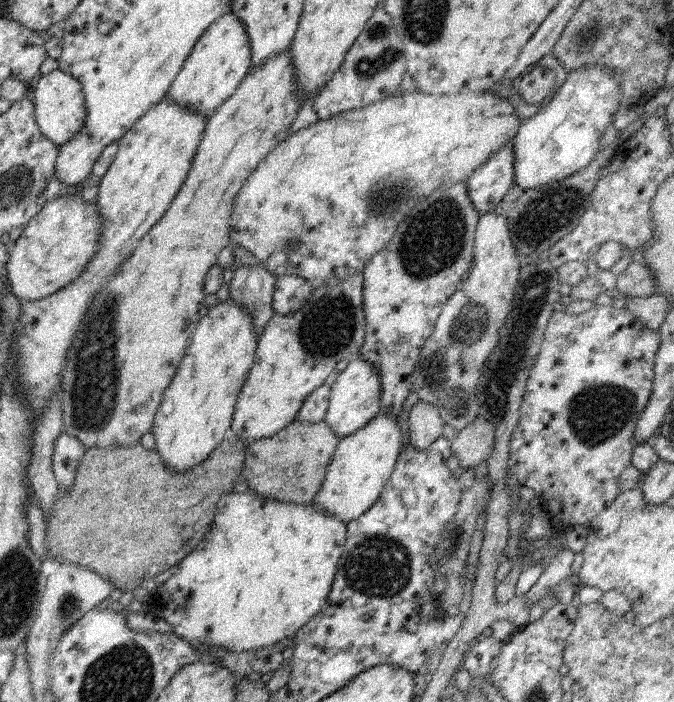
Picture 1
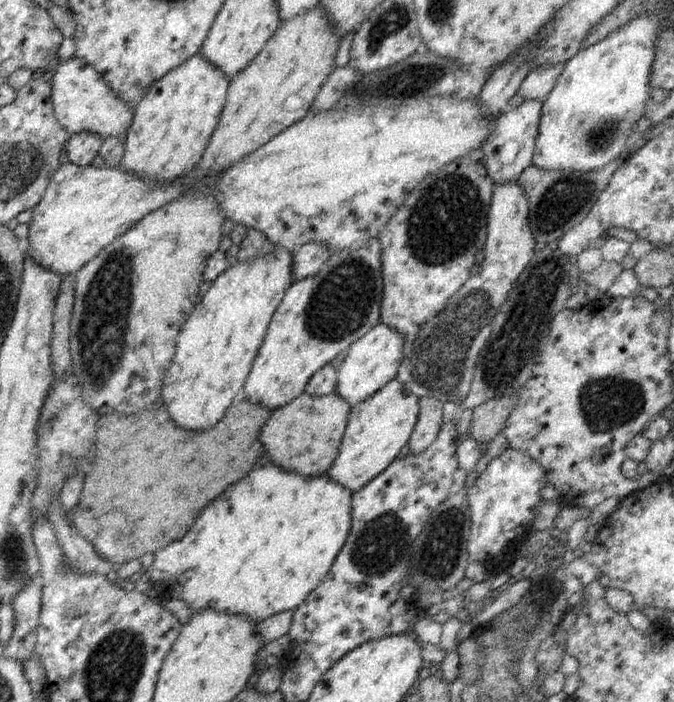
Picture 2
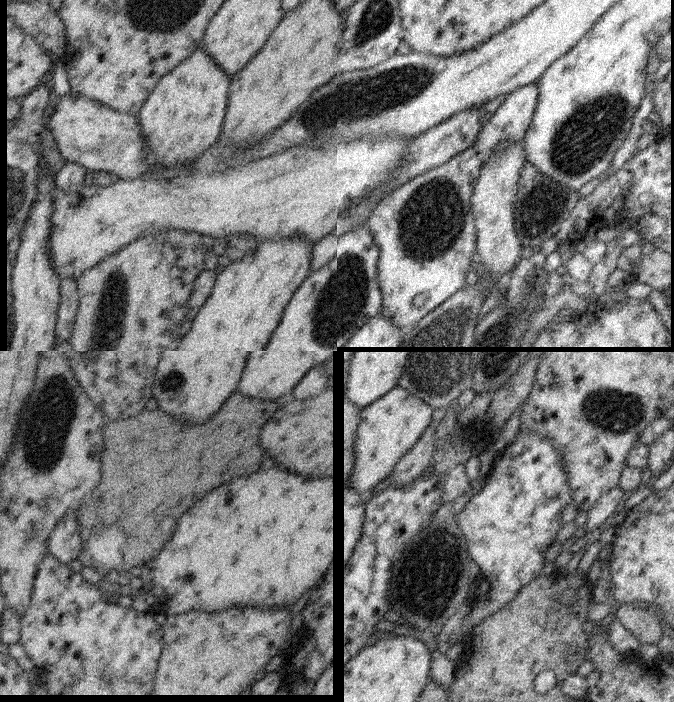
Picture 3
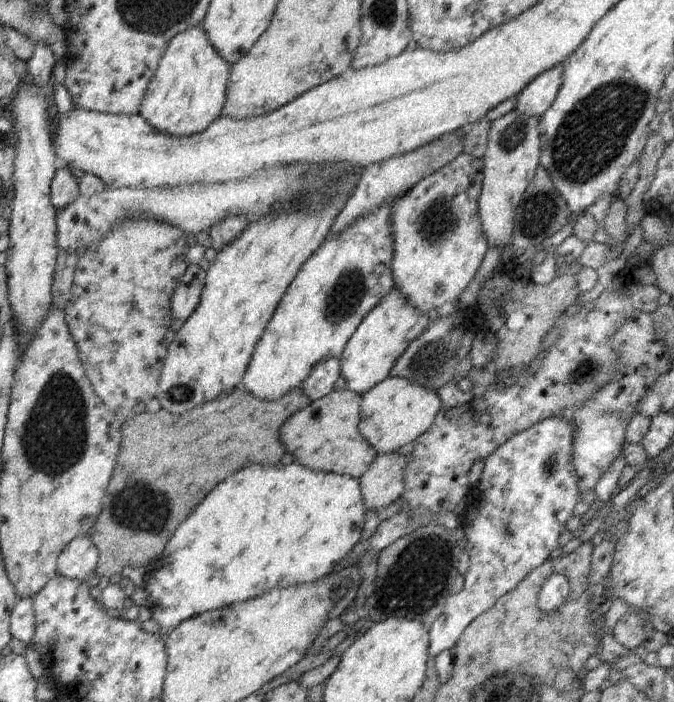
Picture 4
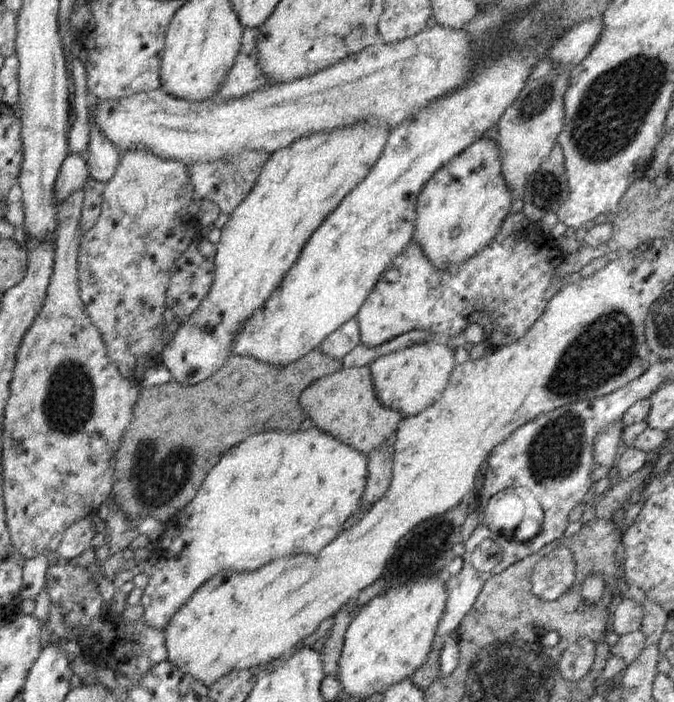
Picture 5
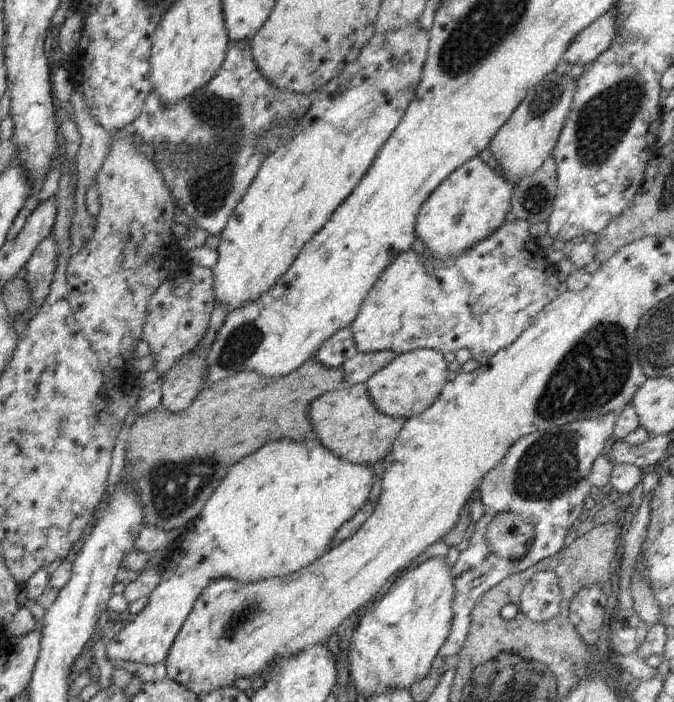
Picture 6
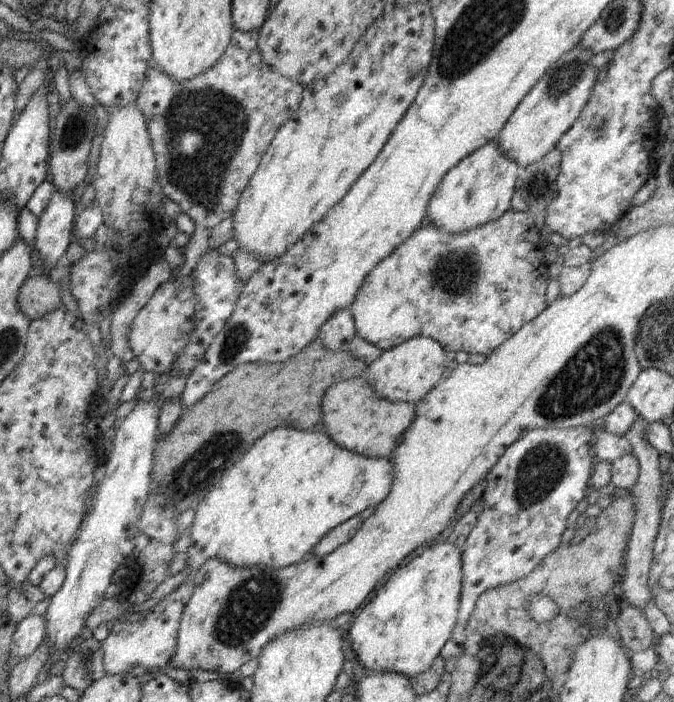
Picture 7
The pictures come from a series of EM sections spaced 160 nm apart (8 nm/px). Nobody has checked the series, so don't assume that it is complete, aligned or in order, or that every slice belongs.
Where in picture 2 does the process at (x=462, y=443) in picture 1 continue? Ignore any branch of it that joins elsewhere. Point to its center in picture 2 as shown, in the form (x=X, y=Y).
(x=490, y=419)

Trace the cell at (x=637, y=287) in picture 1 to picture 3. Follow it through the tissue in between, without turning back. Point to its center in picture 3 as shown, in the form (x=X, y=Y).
(x=659, y=270)

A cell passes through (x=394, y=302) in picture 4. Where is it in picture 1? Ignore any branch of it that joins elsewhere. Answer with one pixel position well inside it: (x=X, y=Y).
(x=356, y=398)

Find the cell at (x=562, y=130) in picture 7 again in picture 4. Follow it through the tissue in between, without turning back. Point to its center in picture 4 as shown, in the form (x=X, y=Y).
(x=514, y=153)

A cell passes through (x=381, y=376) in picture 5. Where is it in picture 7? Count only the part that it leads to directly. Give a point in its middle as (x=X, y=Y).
(x=406, y=374)

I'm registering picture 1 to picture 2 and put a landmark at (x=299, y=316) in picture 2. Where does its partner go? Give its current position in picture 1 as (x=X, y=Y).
(x=290, y=332)

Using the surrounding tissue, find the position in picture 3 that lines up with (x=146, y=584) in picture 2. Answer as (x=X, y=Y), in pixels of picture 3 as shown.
(x=140, y=596)

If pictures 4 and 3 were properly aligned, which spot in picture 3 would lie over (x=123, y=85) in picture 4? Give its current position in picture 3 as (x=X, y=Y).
(x=130, y=84)

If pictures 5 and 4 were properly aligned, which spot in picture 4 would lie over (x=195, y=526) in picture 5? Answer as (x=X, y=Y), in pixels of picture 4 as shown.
(x=190, y=551)

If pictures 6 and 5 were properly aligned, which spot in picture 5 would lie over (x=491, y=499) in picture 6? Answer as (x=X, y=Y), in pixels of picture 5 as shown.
(x=497, y=480)

